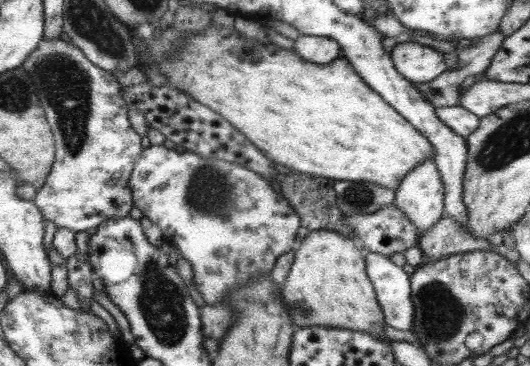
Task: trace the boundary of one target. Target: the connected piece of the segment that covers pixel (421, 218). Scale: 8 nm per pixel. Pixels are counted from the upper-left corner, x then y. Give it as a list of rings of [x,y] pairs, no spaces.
[[[433,160],[412,167],[395,189],[393,204],[417,227],[419,235],[442,217],[443,183]]]

